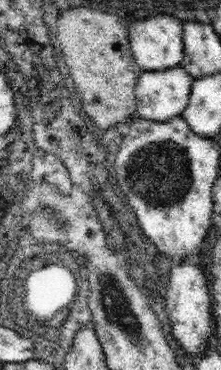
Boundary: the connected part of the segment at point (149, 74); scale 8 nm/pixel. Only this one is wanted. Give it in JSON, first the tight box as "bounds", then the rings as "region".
{"bounds":[135,66,194,122],"region":[[[181,66],[142,72],[135,87],[138,115],[157,122],[181,116],[194,80]]]}

